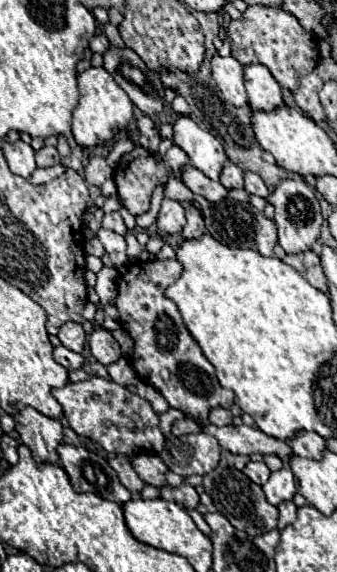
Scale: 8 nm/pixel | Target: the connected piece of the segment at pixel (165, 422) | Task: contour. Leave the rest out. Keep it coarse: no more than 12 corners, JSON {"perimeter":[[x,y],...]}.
{"perimeter":[[168,409],[160,413],[160,427],[166,437],[170,437],[170,427],[176,419],[186,415],[178,409]]}

